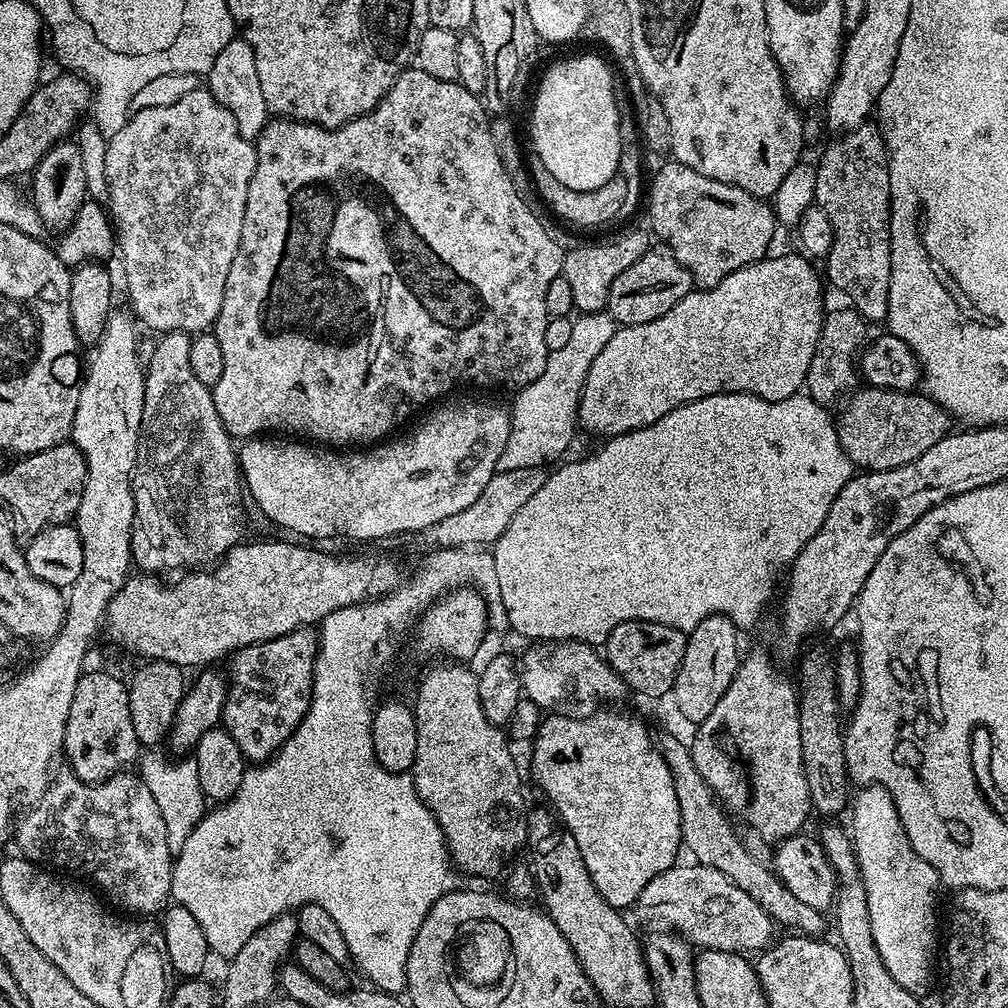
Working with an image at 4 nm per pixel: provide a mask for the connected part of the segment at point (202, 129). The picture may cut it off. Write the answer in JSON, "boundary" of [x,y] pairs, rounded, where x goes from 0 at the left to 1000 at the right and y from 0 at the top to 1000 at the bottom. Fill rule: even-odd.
{"boundary":[[[199,85],[188,89],[179,100],[170,105],[153,105],[153,109],[131,111],[125,125],[117,129],[117,133],[106,136],[105,145],[105,181],[107,182],[106,203],[109,214],[117,231],[117,254],[123,257],[123,278],[127,281],[127,298],[131,301],[130,309],[140,322],[156,325],[156,330],[184,329],[197,331],[213,322],[220,296],[224,288],[224,276],[228,272],[228,264],[232,260],[232,252],[236,252],[236,240],[240,236],[240,216],[244,216],[244,192],[248,188],[248,177],[252,177],[254,164],[254,145],[245,139],[236,129],[236,121],[232,121],[232,113],[224,109],[207,91]]]}

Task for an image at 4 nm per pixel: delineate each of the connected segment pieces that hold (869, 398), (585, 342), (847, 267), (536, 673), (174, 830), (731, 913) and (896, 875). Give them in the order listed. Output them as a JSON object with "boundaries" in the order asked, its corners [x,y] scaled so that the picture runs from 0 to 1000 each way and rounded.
{"boundaries":[[[[853,383],[836,398],[837,406],[827,417],[830,433],[835,446],[850,465],[862,468],[887,466],[899,458],[907,458],[907,454],[915,454],[927,438],[945,428],[946,417],[940,406],[931,403],[919,391],[909,392]]],[[[602,308],[580,310],[567,317],[568,329],[558,347],[544,350],[542,367],[526,379],[526,383],[511,390],[512,398],[506,401],[506,435],[502,435],[502,446],[494,454],[493,468],[514,466],[518,463],[544,462],[567,440],[567,432],[573,429],[571,408],[575,402],[575,392],[581,379],[585,361],[597,348],[597,343],[609,335],[612,327],[611,317]]],[[[858,121],[842,131],[830,134],[822,145],[810,169],[809,201],[819,208],[827,224],[827,244],[819,259],[819,278],[833,290],[841,293],[840,301],[848,306],[852,313],[862,319],[880,318],[883,296],[883,252],[885,251],[885,201],[883,200],[883,173],[881,172],[881,150],[877,144],[877,132],[868,122]]],[[[558,635],[547,641],[528,641],[515,656],[516,682],[519,689],[524,690],[536,702],[551,704],[556,708],[576,711],[592,701],[594,694],[615,694],[621,688],[619,675],[603,660],[602,654],[588,640],[578,639],[576,635]]],[[[149,744],[142,747],[137,756],[137,769],[153,794],[157,796],[157,804],[161,808],[161,815],[165,815],[165,831],[167,838],[178,843],[181,835],[188,831],[192,819],[196,819],[204,805],[204,795],[200,788],[200,780],[196,776],[196,760],[193,753],[175,752],[175,755]]],[[[689,855],[684,858],[667,858],[641,877],[627,901],[627,907],[630,907],[632,913],[637,917],[647,919],[645,921],[649,923],[671,926],[684,938],[697,943],[708,941],[717,944],[750,946],[760,942],[767,934],[766,927],[768,923],[770,924],[770,919],[760,905],[752,899],[752,895],[749,895],[744,887],[740,887],[738,883],[724,875],[715,864]]],[[[862,778],[854,781],[853,786],[848,787],[847,793],[843,798],[843,807],[845,806],[845,821],[843,820],[843,828],[845,830],[845,842],[849,844],[851,851],[851,859],[855,867],[855,875],[859,879],[859,899],[863,899],[863,919],[867,927],[867,938],[871,938],[871,942],[877,951],[879,962],[883,962],[883,970],[887,970],[887,974],[891,974],[891,978],[902,982],[913,982],[913,979],[921,972],[921,963],[925,960],[925,943],[930,943],[931,933],[929,937],[929,884],[935,881],[933,869],[929,866],[929,861],[923,859],[923,855],[919,855],[910,845],[906,843],[901,834],[901,824],[897,822],[896,815],[891,812],[891,804],[889,798],[883,792],[883,788],[876,782],[874,778]]]]}

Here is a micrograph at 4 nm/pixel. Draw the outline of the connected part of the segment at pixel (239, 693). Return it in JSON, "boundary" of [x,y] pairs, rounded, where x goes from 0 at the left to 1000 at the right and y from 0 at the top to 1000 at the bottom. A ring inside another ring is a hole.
{"boundary":[[[305,622],[229,648],[225,656],[226,691],[222,693],[220,720],[228,732],[236,736],[243,755],[270,753],[300,716],[310,695],[310,670],[314,642],[314,628]]]}

